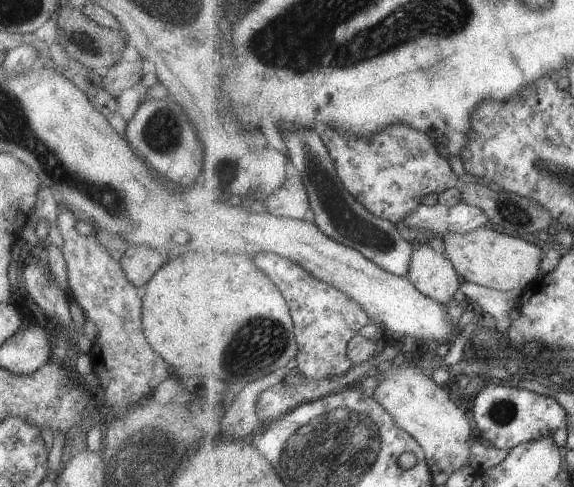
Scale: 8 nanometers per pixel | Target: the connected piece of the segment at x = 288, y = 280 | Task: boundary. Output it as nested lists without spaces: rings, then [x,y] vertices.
[[[259,252],[253,258],[257,267],[273,280],[273,283],[277,285],[277,288],[289,302],[294,324],[296,325],[297,341],[300,346],[296,355],[298,366],[295,371],[303,376],[305,381],[319,381],[319,379],[325,379],[325,377],[341,377],[341,375],[353,370],[353,363],[348,355],[348,345],[361,329],[372,322],[369,313],[357,301],[353,301],[349,295],[345,295],[341,289],[329,285],[327,281],[317,279],[311,271],[303,269],[299,263],[291,261],[287,257],[281,257],[277,253]]]

